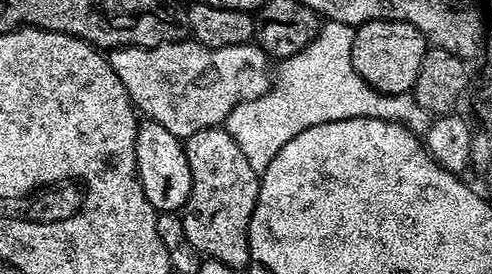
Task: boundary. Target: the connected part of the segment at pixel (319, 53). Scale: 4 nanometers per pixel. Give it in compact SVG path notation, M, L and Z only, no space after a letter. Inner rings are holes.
M326 21L316 36L295 56L284 59L275 70L275 84L255 100L241 102L225 117L224 129L239 144L239 152L247 156L247 164L258 176L279 156L287 140L295 140L299 132L319 124L338 122L344 118L378 118L400 122L418 136L424 135L431 116L408 94L381 94L371 88L355 72L351 56L354 27L346 22ZM326 25L326 26L325 26Z

